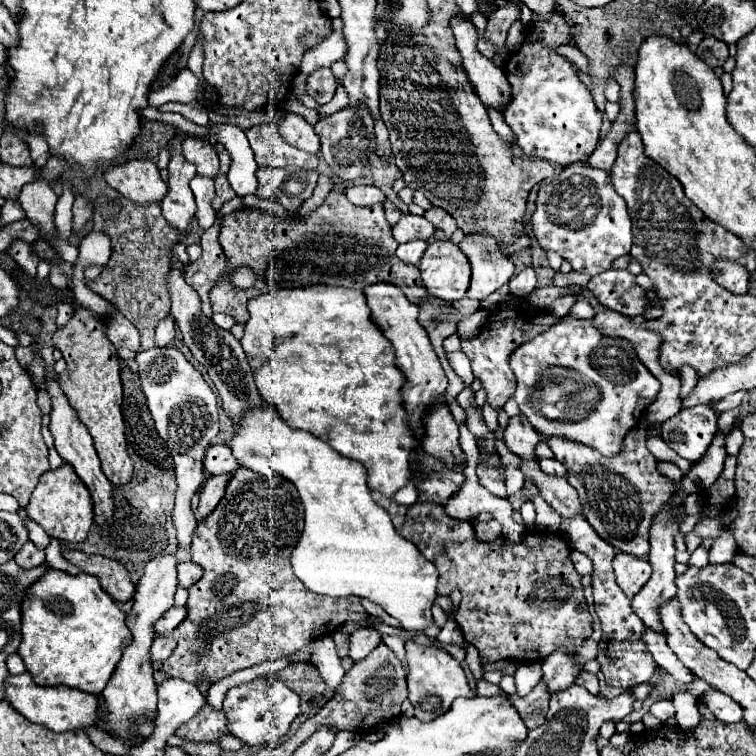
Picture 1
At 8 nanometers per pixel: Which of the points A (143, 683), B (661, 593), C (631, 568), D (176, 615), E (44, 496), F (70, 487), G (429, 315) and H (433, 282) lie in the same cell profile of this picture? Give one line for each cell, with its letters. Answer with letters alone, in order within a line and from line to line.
A
B
C
D
E F
G
H

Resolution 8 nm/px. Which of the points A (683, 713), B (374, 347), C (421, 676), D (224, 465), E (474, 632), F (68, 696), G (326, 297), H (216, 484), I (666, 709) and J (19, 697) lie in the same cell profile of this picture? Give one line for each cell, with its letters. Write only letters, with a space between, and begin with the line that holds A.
A
B G
C
D
E
F J
H
I

